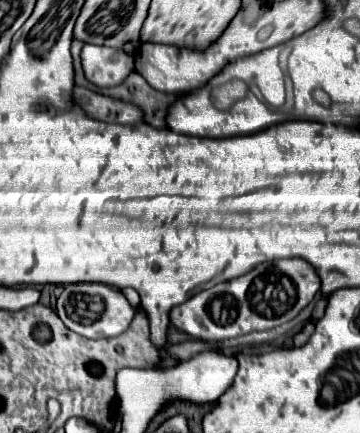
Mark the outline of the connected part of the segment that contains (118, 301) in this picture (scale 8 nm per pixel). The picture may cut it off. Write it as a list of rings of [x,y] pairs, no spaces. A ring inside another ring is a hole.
[[[66,284],[64,292],[58,296],[56,310],[68,330],[94,340],[120,336],[128,330],[136,314],[136,308],[126,300],[126,296],[108,284]]]

